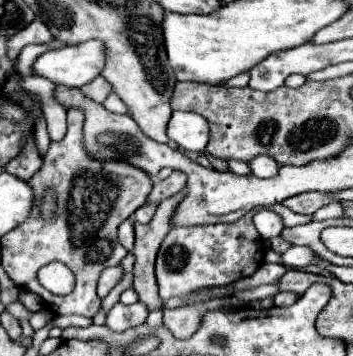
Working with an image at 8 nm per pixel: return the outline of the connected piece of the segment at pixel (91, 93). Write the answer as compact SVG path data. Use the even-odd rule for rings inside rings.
M97 76L93 82L85 84L85 86L81 88L81 92L83 92L87 98L91 98L91 100L103 104L105 98L109 96L109 92L111 92L111 84L109 84L103 76Z

